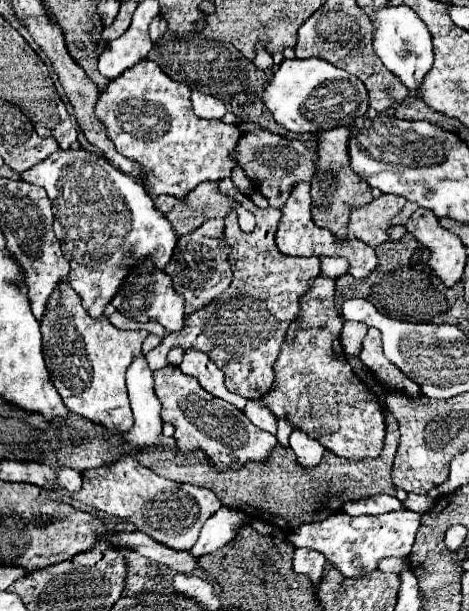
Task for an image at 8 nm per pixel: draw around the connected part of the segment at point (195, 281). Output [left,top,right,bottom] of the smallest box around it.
[163,220,233,314]

